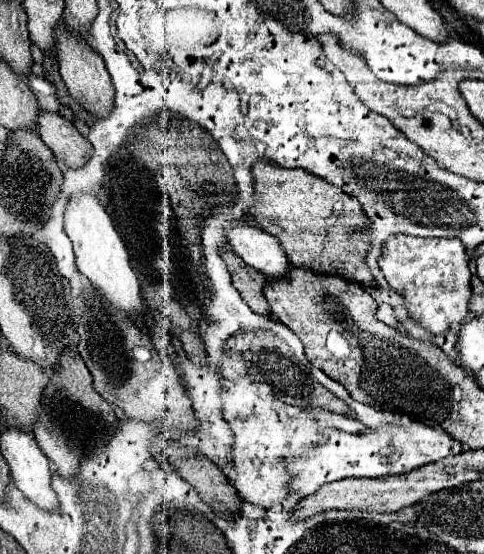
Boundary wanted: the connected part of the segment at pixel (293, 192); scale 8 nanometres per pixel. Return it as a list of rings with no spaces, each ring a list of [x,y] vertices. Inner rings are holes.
[[[261,159],[251,167],[253,173],[253,187],[255,187],[255,201],[257,205],[251,207],[251,217],[259,227],[271,235],[275,235],[281,241],[281,247],[287,253],[287,259],[295,267],[309,267],[315,273],[325,275],[341,275],[353,283],[359,285],[373,285],[375,279],[365,265],[365,255],[369,249],[369,239],[365,233],[359,233],[357,229],[361,223],[367,221],[361,205],[357,199],[343,193],[339,187],[333,187],[331,183],[323,181],[321,177],[305,171],[305,169],[287,169],[277,167],[277,163],[269,159]]]

